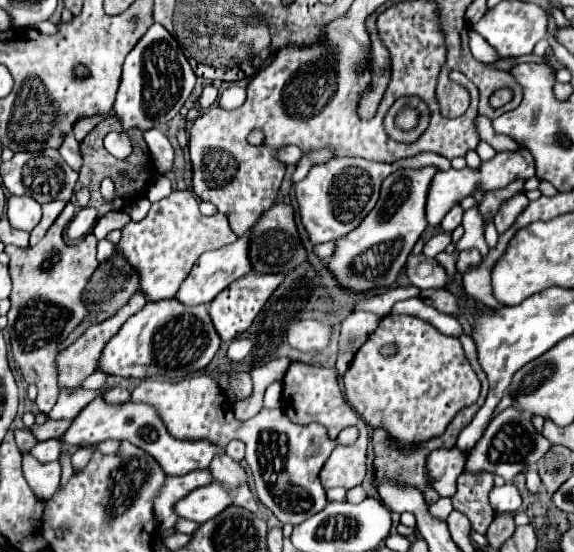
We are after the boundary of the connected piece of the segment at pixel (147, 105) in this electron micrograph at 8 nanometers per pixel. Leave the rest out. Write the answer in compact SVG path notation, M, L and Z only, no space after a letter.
M153 23L125 59L113 109L125 129L139 127L147 131L151 127L163 127L175 115L179 115L195 87L195 79L197 77L187 57L179 49L179 43L173 41L173 35L163 25Z

